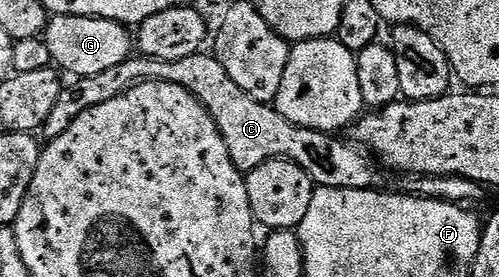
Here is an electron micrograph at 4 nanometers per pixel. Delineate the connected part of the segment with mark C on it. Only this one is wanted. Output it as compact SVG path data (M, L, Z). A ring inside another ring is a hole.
M201 50L190 58L178 58L174 62L129 58L118 66L110 66L110 70L102 74L83 77L79 81L80 92L76 88L68 87L61 91L58 102L54 102L54 110L50 110L50 118L46 118L44 123L43 139L49 141L66 134L66 130L70 130L70 122L74 122L78 114L94 106L102 106L102 102L110 102L110 98L118 98L134 86L157 80L182 86L190 95L198 98L198 102L202 102L204 109L219 126L236 169L242 173L252 172L268 160L283 158L302 166L302 170L310 174L313 184L322 188L376 190L381 187L385 173L371 152L355 142L347 144L346 141L339 140L336 137L339 135L331 131L307 128L290 122L272 104L263 104L250 98L250 94L246 94L246 90L242 90L242 86L238 86L238 82L234 82L230 74L226 74L226 66L222 66L220 59L214 54L208 53L207 56L206 53L207 51Z

